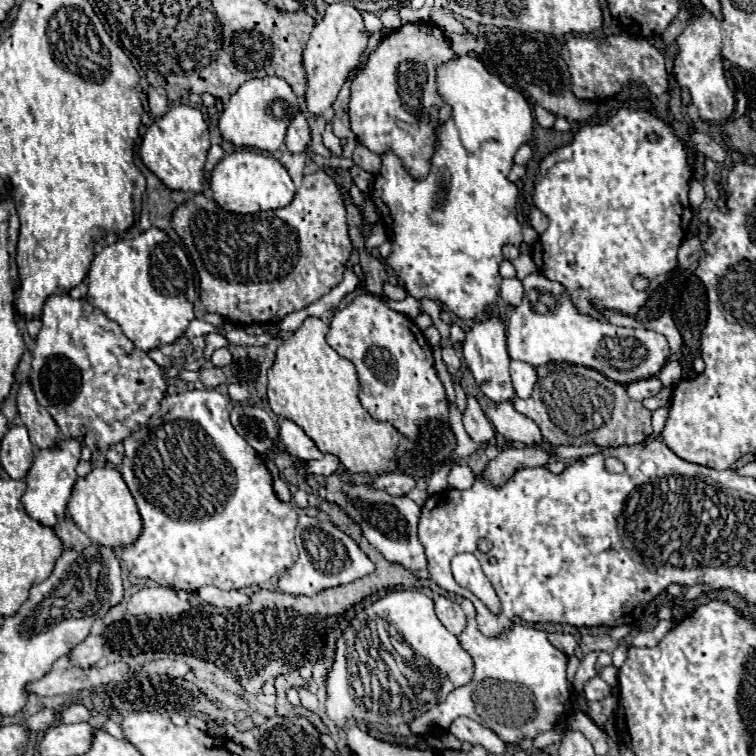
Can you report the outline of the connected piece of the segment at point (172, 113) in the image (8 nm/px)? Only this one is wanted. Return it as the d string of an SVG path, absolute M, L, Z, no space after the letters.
M172 105L162 117L148 127L140 145L142 163L168 187L180 191L202 191L204 185L204 163L210 149L206 115L190 105Z

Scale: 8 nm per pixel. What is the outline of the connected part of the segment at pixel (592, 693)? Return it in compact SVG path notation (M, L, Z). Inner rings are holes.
M598 675L592 677L592 679L584 685L584 697L586 697L588 701L600 701L600 699L604 699L610 691L612 691L612 689L610 689Z

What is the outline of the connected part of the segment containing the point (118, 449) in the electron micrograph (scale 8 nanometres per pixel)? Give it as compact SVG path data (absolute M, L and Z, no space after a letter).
M114 443L112 447L108 447L106 451L106 459L114 465L120 465L122 463L122 457L124 457L124 445L122 443Z

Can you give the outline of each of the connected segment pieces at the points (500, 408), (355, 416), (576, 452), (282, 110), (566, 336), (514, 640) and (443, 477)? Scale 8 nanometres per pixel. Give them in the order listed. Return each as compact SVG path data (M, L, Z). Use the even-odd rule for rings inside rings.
M502 401L502 403L492 403L484 409L486 417L492 421L494 429L504 435L508 441L520 441L520 443L540 443L542 435L538 425L520 415L510 401Z
M306 317L304 323L276 351L274 365L268 369L268 403L278 417L294 421L316 443L322 453L338 455L342 465L352 473L386 473L394 469L394 451L398 447L398 431L390 423L380 423L364 411L358 401L358 381L352 363L342 359L328 343L328 323L318 317Z
M592 443L580 445L580 447L572 447L572 445L568 445L568 447L564 447L564 445L556 447L556 455L562 457L562 459L580 459L580 457L594 455L594 453L600 453L600 451L604 451L604 447L592 445Z
M264 77L264 79L250 79L246 81L232 97L230 101L224 105L224 111L220 115L218 121L218 129L224 141L236 145L236 147L252 147L258 151L266 151L266 153L274 153L282 147L284 137L286 137L286 127L290 123L290 119L294 115L298 115L300 107L298 107L298 97L292 93L292 87L280 79L280 77Z
M540 273L524 277L522 303L512 307L508 319L508 355L514 361L542 367L552 361L574 363L596 369L608 379L628 385L632 381L656 375L670 357L664 335L648 329L626 329L580 315L560 283L548 281Z
M464 599L462 609L468 617L468 623L458 639L464 651L468 651L474 659L474 677L468 685L452 691L444 703L438 703L434 709L416 717L412 721L414 733L422 735L422 725L438 725L442 729L448 729L450 723L460 715L472 717L476 721L480 715L480 723L484 727L492 729L504 743L512 745L520 743L524 737L534 739L536 735L552 729L554 723L564 717L566 711L570 711L570 693L566 681L568 657L548 643L546 631L534 627L514 625L510 633L488 639L476 629L474 605ZM480 687L486 687L486 695L476 703L474 697L476 689Z
M450 464L444 465L439 471L433 473L428 481L427 492L429 495L440 493L448 488L447 476Z

